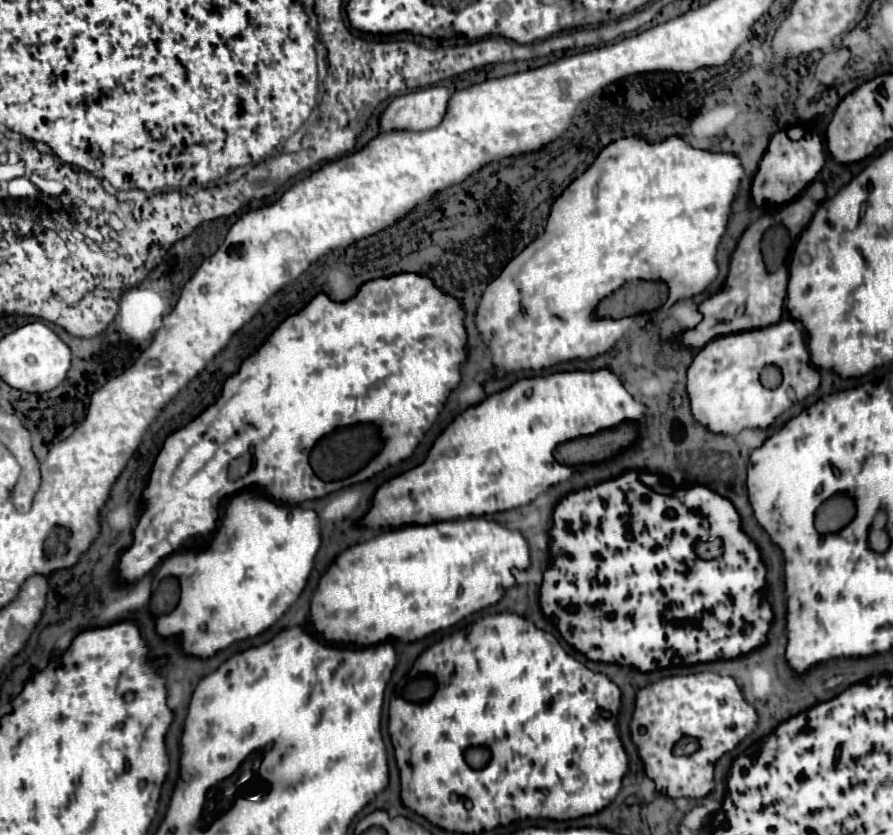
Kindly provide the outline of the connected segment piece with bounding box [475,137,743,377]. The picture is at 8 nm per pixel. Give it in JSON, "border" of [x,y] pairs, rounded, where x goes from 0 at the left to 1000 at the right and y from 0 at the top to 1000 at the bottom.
{"border":[[[707,164],[680,174],[666,195],[622,241],[610,279],[572,310],[541,351],[532,387],[545,408],[557,442],[554,449],[566,451],[586,442],[606,444],[639,430],[660,432],[682,420],[707,392],[709,380],[666,382],[666,368],[702,337],[742,337],[749,346],[747,368],[785,351],[803,332],[801,303],[814,272],[816,248],[830,210],[832,200],[823,186],[776,178],[763,164],[747,164],[740,171]]]}

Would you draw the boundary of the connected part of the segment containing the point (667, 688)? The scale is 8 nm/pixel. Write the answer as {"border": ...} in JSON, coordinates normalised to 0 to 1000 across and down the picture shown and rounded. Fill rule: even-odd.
{"border":[[[778,806],[778,808],[756,808],[745,811],[736,818],[729,818],[713,828],[709,861],[707,861],[707,885],[716,897],[716,907],[720,911],[722,928],[733,938],[733,945],[751,957],[769,954],[783,957],[789,954],[798,945],[798,916],[801,911],[819,899],[832,883],[837,883],[845,873],[845,851],[837,840],[832,840],[830,825],[819,811],[807,811],[803,806]],[[778,885],[781,897],[772,902],[767,890]]]}

